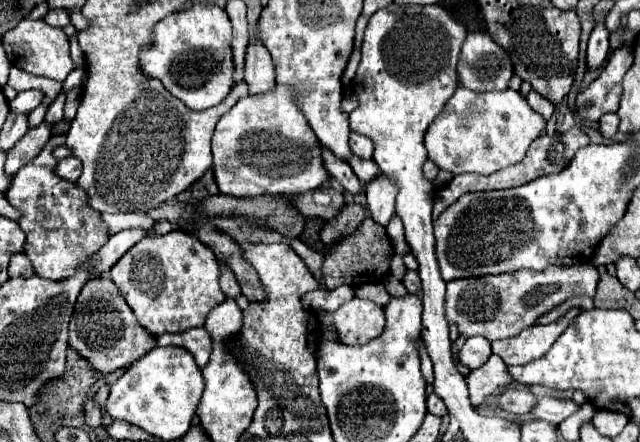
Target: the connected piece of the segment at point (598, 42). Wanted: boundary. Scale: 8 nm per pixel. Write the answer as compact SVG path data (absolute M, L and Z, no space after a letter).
M598 22L590 34L590 40L588 40L588 52L586 52L586 60L588 60L588 68L594 70L594 68L600 68L610 52L610 46L608 46L608 28L604 26L604 22Z

